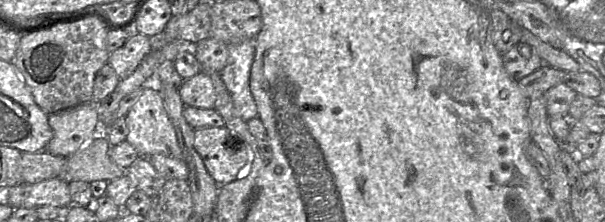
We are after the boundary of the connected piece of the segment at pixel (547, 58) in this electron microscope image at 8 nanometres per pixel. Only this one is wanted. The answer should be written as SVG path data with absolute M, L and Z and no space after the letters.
M523 28L521 41L529 44L542 58L545 65L549 65L566 72L582 71L579 63L562 49L544 42L528 29Z

